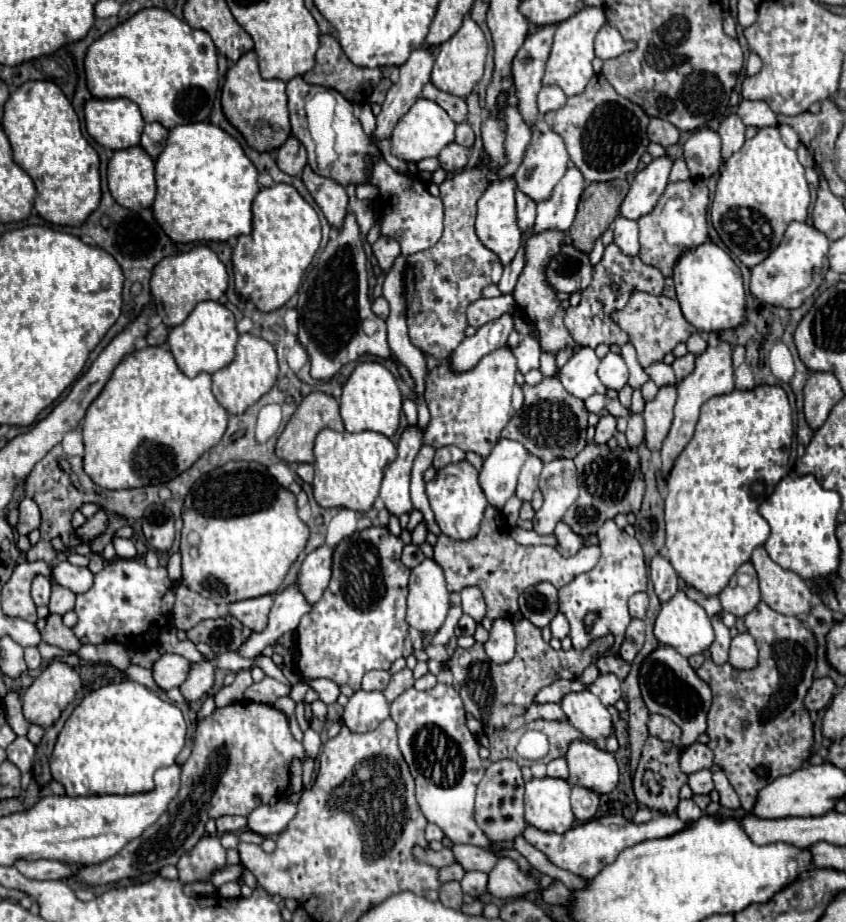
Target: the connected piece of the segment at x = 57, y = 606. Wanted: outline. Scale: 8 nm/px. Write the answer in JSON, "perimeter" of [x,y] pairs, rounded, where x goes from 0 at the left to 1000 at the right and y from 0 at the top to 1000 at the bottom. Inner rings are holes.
{"perimeter":[[[66,633],[66,651],[61,651],[61,656],[57,656],[59,665],[76,667],[89,658],[89,643]]]}

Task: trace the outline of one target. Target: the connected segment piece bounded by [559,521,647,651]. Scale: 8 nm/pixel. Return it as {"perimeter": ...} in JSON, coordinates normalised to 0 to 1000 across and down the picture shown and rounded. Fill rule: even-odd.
{"perimeter":[[[715,565],[710,574],[706,576],[708,582],[708,595],[710,606],[696,621],[682,624],[673,634],[661,639],[661,663],[670,669],[675,676],[675,695],[680,704],[694,704],[701,695],[725,689],[727,691],[727,706],[734,702],[734,695],[739,691],[739,682],[746,674],[746,667],[741,663],[741,652],[746,645],[765,639],[765,613],[760,606],[760,598],[753,585],[743,582],[739,576],[734,576],[727,565]],[[706,665],[703,676],[699,682],[691,680],[691,667]]]}

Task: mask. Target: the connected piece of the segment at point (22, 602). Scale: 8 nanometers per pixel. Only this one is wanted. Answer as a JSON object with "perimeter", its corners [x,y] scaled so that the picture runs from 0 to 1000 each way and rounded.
{"perimeter":[[[30,608],[18,615],[11,630],[1,641],[1,661],[6,667],[25,669],[32,674],[44,674],[44,658],[34,645],[37,630],[44,623],[60,626],[60,616],[52,608]]]}

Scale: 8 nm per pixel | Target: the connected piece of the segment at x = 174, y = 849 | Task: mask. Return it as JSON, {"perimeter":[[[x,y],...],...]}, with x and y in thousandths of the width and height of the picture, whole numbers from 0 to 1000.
{"perimeter":[[[280,760],[268,767],[257,767],[247,778],[233,780],[230,789],[230,804],[228,815],[221,828],[214,834],[214,858],[202,869],[197,882],[193,882],[171,903],[162,910],[157,910],[143,925],[131,930],[129,934],[119,938],[108,938],[93,943],[86,953],[100,962],[112,960],[129,960],[138,958],[143,953],[162,953],[162,951],[178,951],[186,949],[186,945],[195,938],[207,938],[214,927],[219,927],[223,921],[233,916],[233,912],[240,908],[240,897],[245,888],[259,888],[264,884],[287,884],[292,886],[301,875],[318,871],[323,864],[332,864],[337,856],[342,854],[342,841],[344,841],[344,828],[346,823],[356,823],[356,828],[363,823],[363,817],[358,808],[344,797],[342,784],[337,773],[320,765],[309,765],[299,760]]]}

